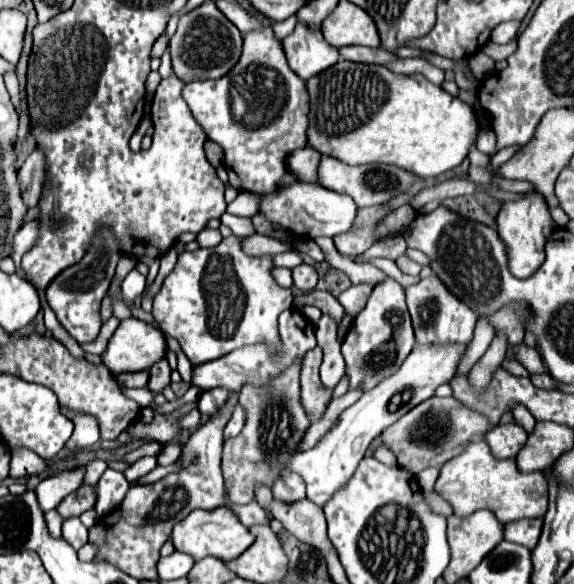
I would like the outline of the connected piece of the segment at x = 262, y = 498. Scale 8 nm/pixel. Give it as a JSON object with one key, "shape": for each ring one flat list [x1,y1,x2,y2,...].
{"shape":[[259,487,259,489,257,489,257,502,266,511,270,520,273,519,273,515,270,511,271,499,273,499,273,495,271,495,271,491,269,491,269,489,265,489,265,487]]}

